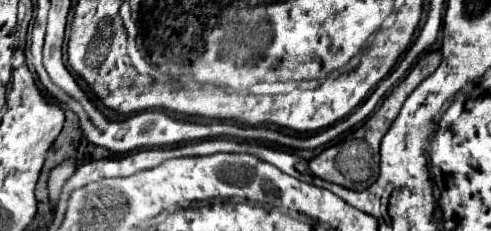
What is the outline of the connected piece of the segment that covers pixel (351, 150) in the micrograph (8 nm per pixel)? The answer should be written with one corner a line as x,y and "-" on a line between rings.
433,51
433,53
423,55
423,57
415,63
413,71
409,71
409,75
387,95
387,99
381,103
381,107
375,111
375,115
371,115
361,127
357,127
355,133
347,135
343,141
335,143
335,145
323,149
317,157
313,157
313,159
309,161
311,173
317,175
317,177
321,177
321,179
325,179
325,181
331,181
331,183
337,183
337,185
341,185
341,187
347,187
347,189
351,189
351,191
363,191
363,189
367,189
367,187
377,179
377,175
379,175
379,141
381,141
381,137
385,135
385,131
389,129
389,125
391,125
393,119
397,117
397,113
399,113
405,97
407,97
425,77
429,77
429,75
437,69
439,63
441,63
441,53
439,53
439,51

